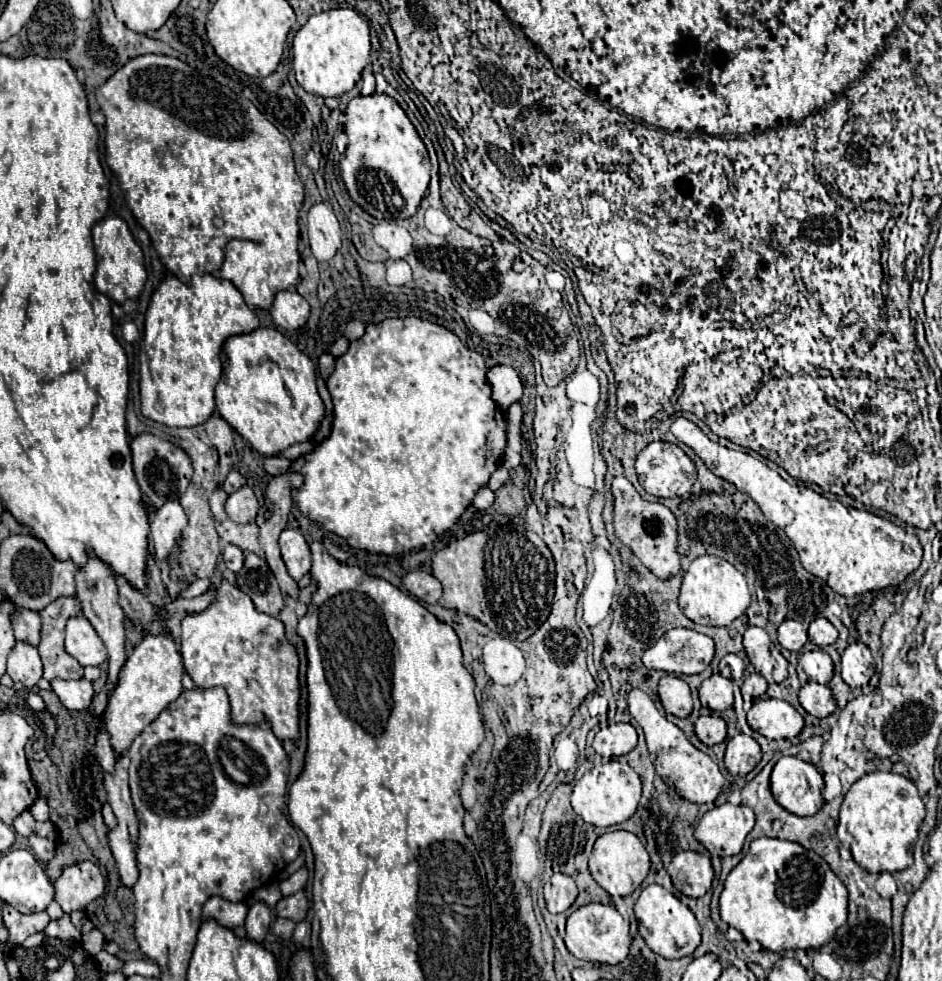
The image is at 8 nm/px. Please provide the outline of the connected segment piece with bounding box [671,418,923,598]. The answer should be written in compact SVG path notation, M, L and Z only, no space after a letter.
M677 418L671 424L671 432L679 442L691 446L715 476L735 484L739 492L749 494L765 518L783 528L791 538L803 568L821 578L837 594L849 598L897 586L921 564L923 548L917 536L907 534L905 528L867 510L849 508L839 500L829 500L803 484L789 484L765 462L745 450L733 450L709 440L705 432L687 418Z

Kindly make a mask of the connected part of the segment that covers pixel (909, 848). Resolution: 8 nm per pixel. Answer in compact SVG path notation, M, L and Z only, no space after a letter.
M869 772L845 794L837 834L863 870L871 874L899 872L913 864L913 848L923 818L925 804L909 778L891 772Z

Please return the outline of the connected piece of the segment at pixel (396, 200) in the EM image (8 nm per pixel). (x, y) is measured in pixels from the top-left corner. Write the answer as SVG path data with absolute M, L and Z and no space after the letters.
M371 94L353 98L345 118L343 130L349 144L339 170L351 200L375 218L411 218L429 186L431 167L427 148L405 110L391 96Z

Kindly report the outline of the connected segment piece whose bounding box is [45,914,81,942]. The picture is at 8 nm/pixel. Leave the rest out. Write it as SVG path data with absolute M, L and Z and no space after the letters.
M63 914L59 920L51 920L51 924L45 928L47 936L57 936L57 938L67 938L67 940L81 940L81 932L73 926L69 914Z

